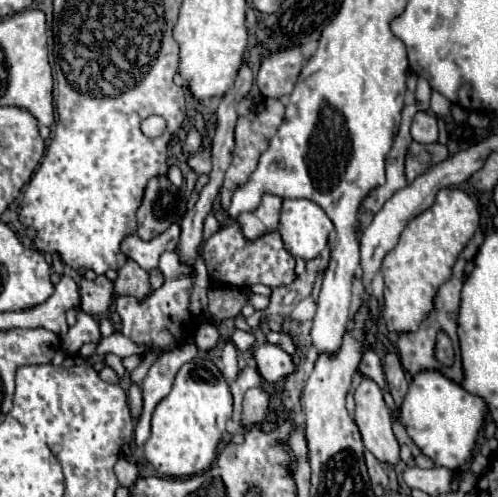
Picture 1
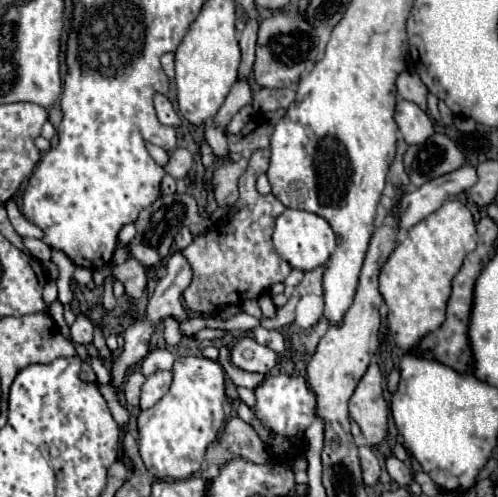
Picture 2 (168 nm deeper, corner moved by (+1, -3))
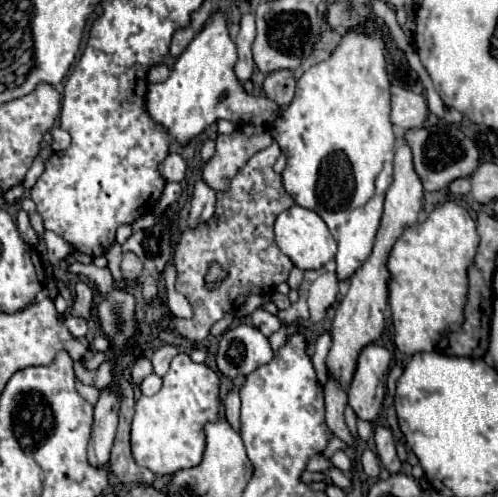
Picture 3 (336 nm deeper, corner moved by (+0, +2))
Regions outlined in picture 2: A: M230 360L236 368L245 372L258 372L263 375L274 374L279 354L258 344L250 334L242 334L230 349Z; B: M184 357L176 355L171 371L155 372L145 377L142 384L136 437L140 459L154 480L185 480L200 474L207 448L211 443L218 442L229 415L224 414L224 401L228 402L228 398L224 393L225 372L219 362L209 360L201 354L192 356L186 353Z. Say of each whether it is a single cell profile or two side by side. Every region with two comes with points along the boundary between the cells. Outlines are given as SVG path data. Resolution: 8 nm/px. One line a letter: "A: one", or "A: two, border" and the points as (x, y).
A: one
B: two, border (171, 371), (172, 379), (167, 391), (152, 405), (146, 409), (141, 409)

